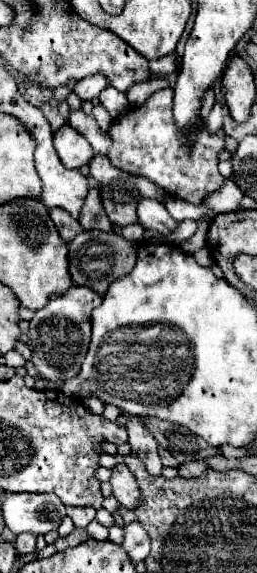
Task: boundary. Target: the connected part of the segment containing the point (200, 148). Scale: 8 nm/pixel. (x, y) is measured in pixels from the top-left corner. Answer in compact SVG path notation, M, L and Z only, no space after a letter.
M161 89L153 93L141 107L133 107L119 115L109 127L111 147L107 151L109 161L125 171L139 177L147 177L151 183L161 187L165 193L179 197L187 203L199 205L207 195L217 191L225 177L217 171L219 153L225 149L223 127L217 133L209 133L203 117L195 117L189 123L191 139L187 129L177 127L173 119L173 89Z

